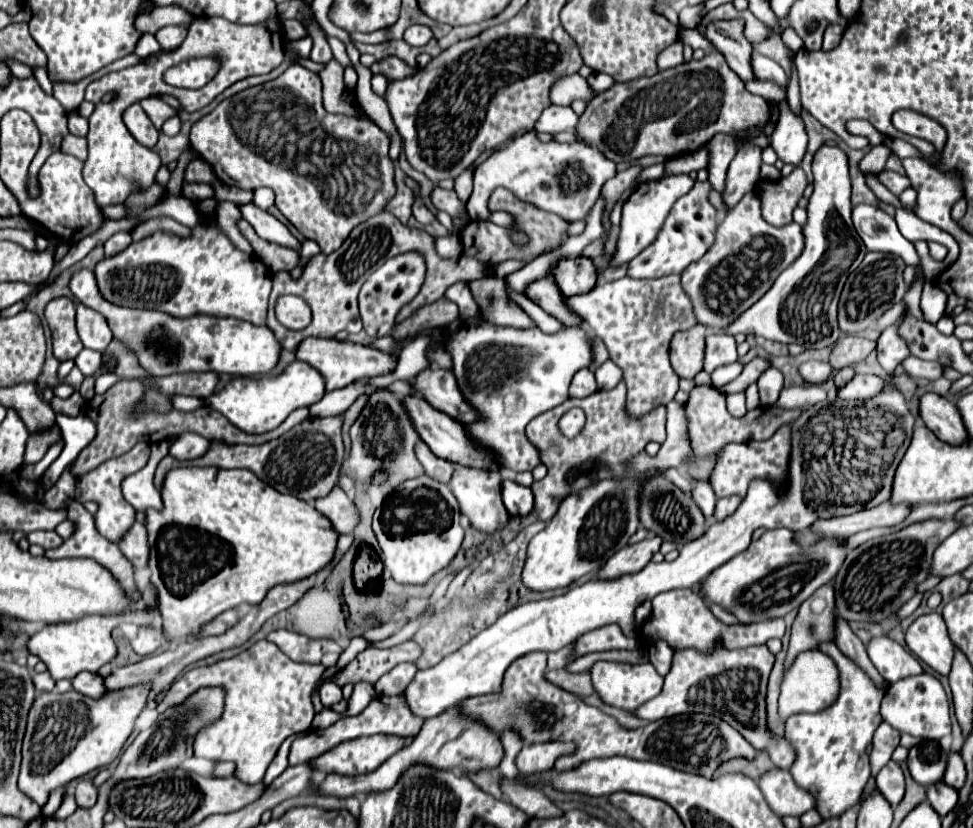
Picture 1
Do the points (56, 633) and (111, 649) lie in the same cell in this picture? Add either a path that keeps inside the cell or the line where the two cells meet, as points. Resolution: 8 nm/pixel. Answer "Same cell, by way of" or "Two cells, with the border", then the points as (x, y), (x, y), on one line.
Same cell, by way of (84, 642)

